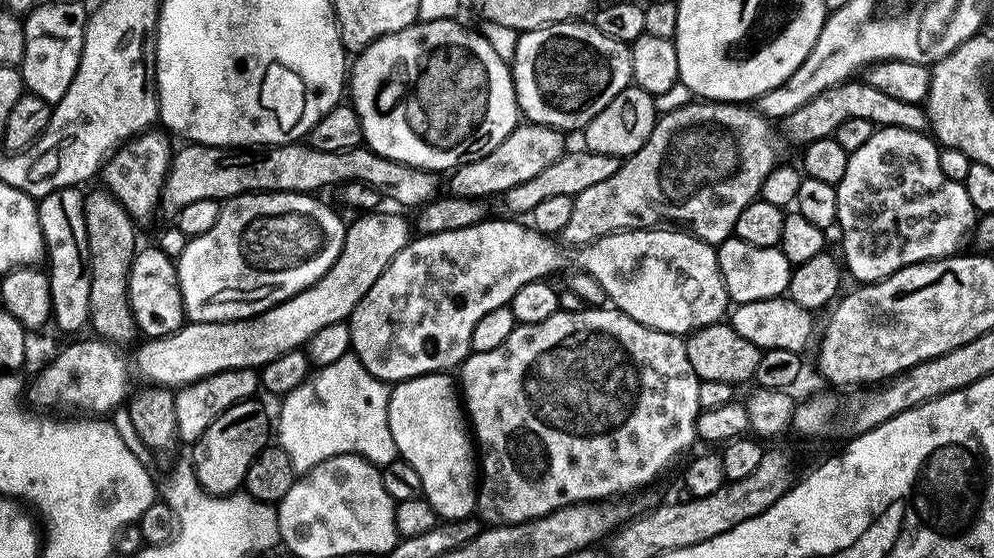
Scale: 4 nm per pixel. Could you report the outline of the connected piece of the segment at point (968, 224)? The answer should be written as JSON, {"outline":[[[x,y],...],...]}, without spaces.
{"outline":[[[877,127],[870,142],[850,153],[846,174],[842,174],[842,182],[836,185],[836,197],[838,229],[844,235],[842,260],[847,275],[849,272],[861,285],[876,284],[911,264],[957,255],[959,248],[956,247],[978,223],[976,207],[970,202],[963,183],[942,174],[940,148],[937,141],[924,132]]]}

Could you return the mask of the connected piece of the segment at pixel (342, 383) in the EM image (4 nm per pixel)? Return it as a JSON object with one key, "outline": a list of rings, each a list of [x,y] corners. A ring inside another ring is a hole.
{"outline":[[[354,354],[338,358],[338,362],[330,362],[330,366],[316,368],[308,379],[302,382],[288,396],[279,401],[280,421],[276,424],[276,432],[280,435],[279,447],[292,459],[297,473],[309,472],[318,462],[331,456],[362,456],[371,464],[385,466],[398,453],[394,446],[394,438],[388,425],[388,394],[390,388],[385,381],[380,380]]]}

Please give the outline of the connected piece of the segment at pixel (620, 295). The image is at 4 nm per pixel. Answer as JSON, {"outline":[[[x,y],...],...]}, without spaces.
{"outline":[[[668,226],[634,228],[603,236],[581,252],[584,253],[580,256],[579,267],[600,283],[605,297],[620,311],[634,318],[634,322],[647,328],[684,336],[698,328],[721,323],[729,311],[728,291],[718,266],[716,248],[687,230],[673,230]]]}

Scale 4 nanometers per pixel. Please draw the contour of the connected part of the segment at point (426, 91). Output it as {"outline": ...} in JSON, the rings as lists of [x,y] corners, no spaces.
{"outline":[[[455,19],[417,22],[378,38],[355,57],[356,65],[350,68],[350,100],[360,117],[363,143],[375,155],[400,164],[413,164],[415,168],[431,169],[432,148],[451,145],[457,139],[456,120],[460,124],[472,124],[476,120],[475,112],[483,110],[488,100],[488,72],[484,64],[496,66],[501,61],[483,35],[475,36],[458,23]]]}

